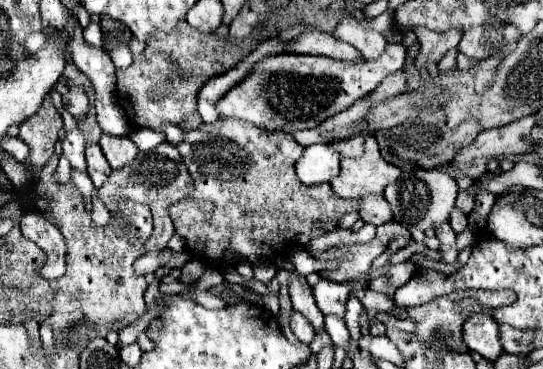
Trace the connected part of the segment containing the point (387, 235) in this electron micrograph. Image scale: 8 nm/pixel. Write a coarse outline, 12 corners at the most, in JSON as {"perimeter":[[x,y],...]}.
{"perimeter":[[398,222],[378,226],[376,238],[384,244],[410,238],[410,230]]}

